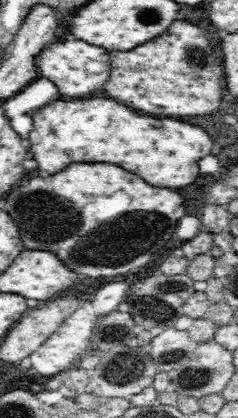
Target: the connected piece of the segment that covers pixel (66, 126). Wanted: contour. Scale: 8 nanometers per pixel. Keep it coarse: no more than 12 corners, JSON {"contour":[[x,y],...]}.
{"contour":[[111,98],[33,114],[49,176],[111,162],[181,188],[211,154],[205,130]]}

